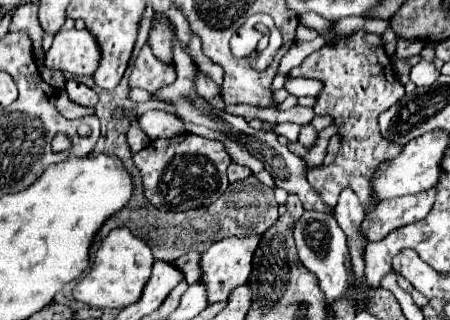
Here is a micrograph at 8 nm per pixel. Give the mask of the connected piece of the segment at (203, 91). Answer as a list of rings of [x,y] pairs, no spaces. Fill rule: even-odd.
[[[197,71],[197,75],[195,75],[195,91],[203,99],[211,99],[211,97],[219,95],[219,87],[205,73],[201,73],[201,71]]]

